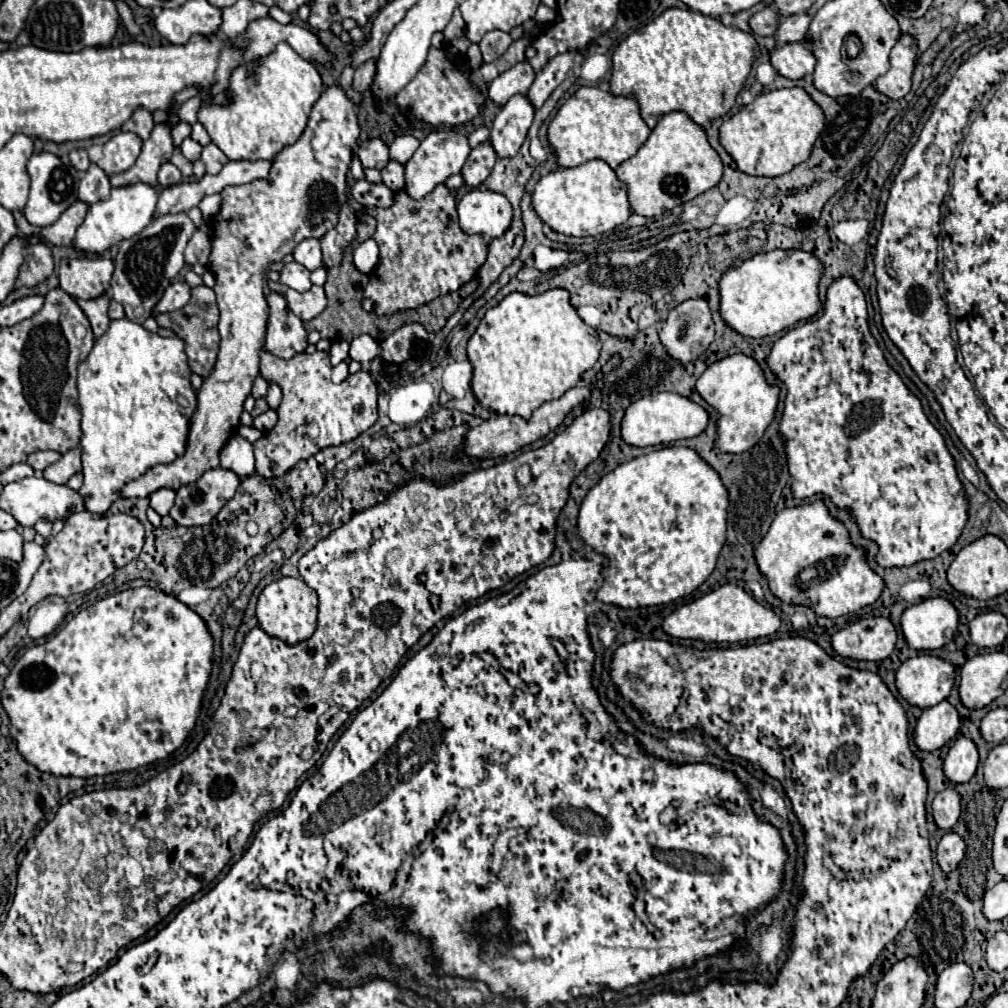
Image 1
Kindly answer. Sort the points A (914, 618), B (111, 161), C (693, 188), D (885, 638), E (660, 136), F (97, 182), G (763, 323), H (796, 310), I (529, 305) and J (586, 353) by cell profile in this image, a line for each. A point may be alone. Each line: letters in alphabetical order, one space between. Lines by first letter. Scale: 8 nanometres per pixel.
A
B
C E
D
F
G H
I J

